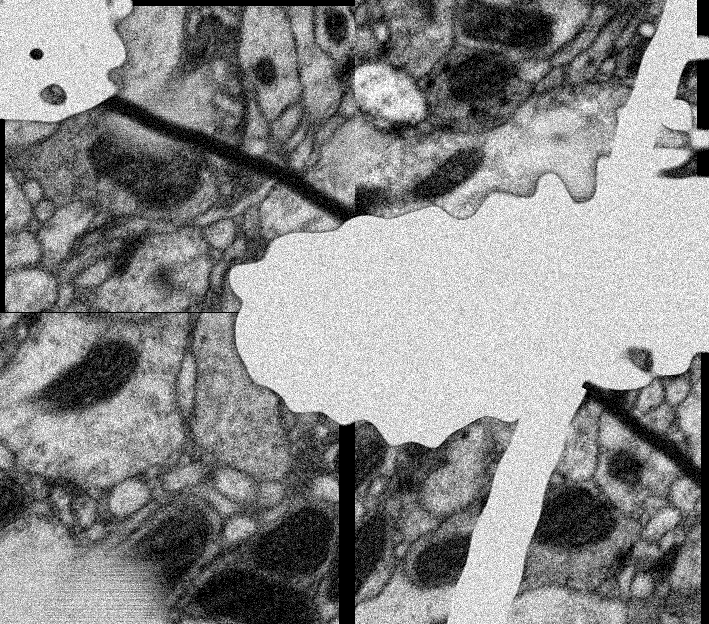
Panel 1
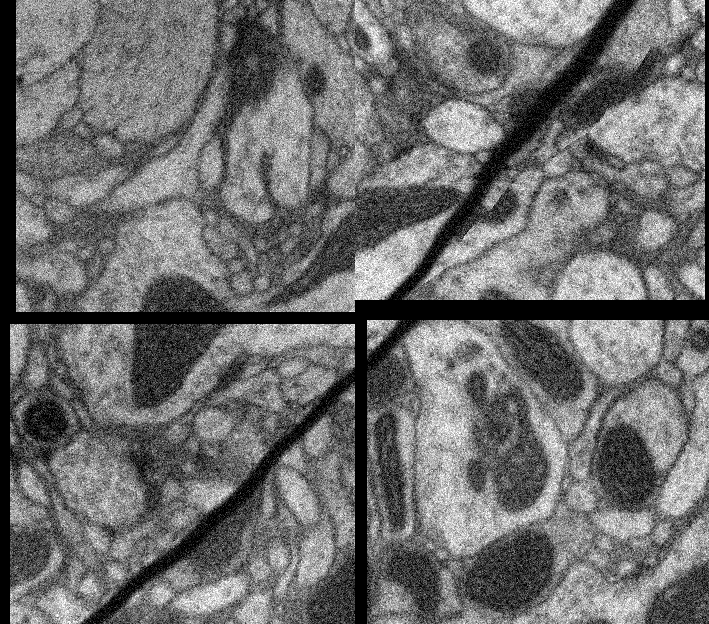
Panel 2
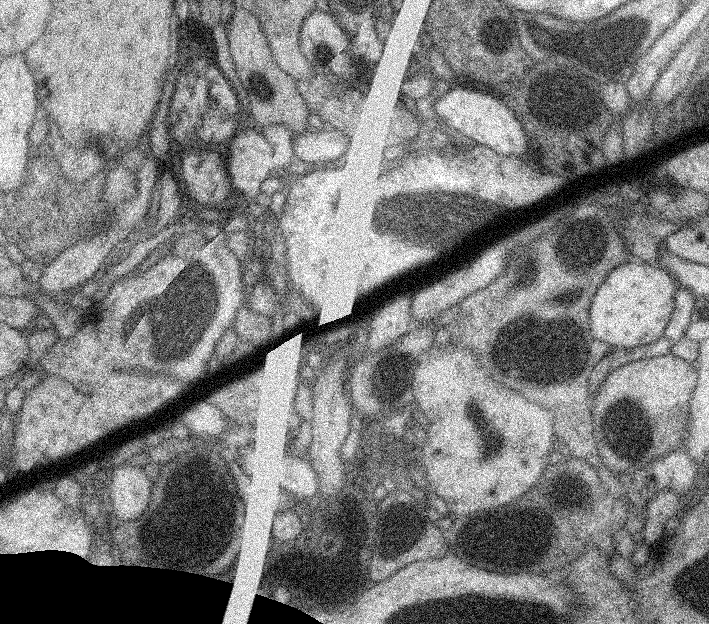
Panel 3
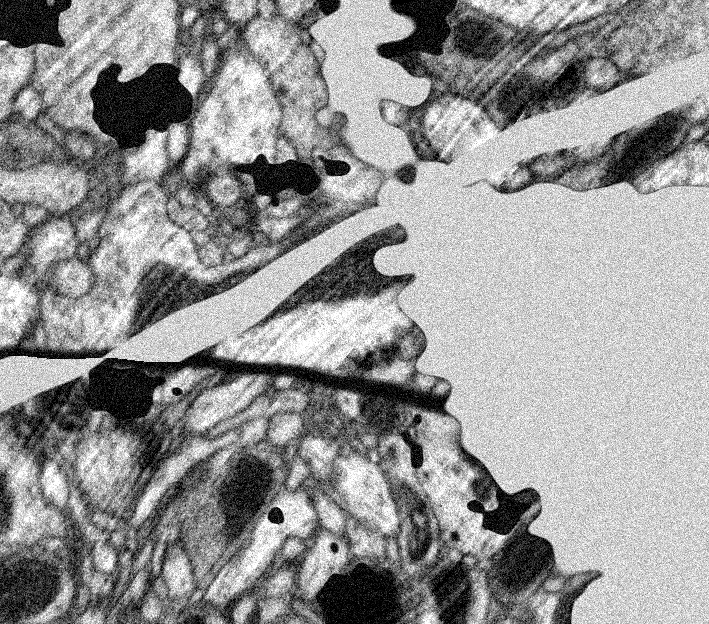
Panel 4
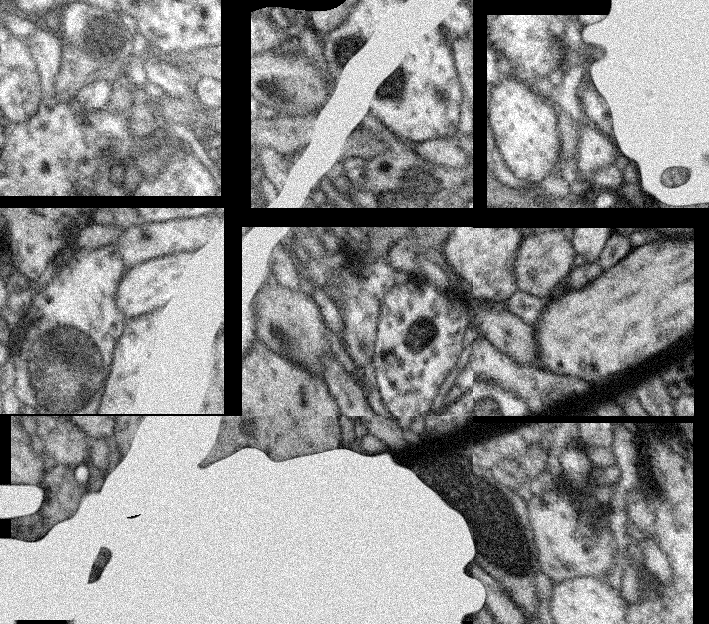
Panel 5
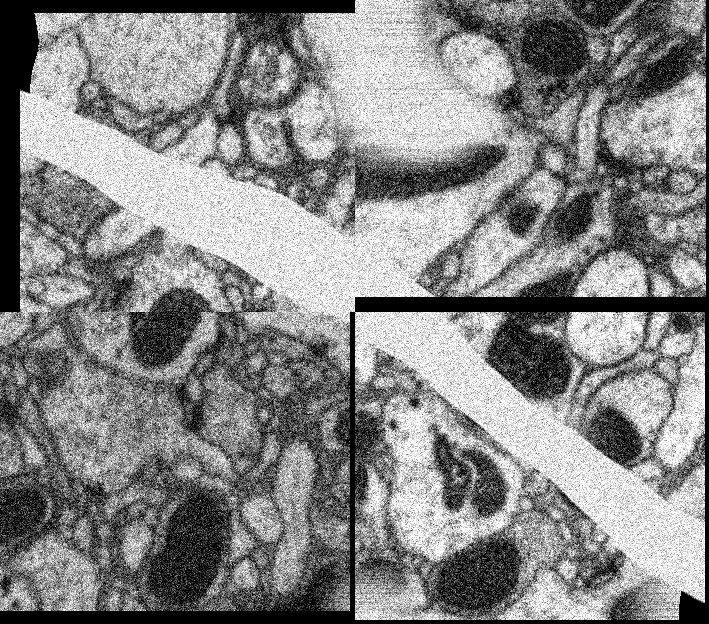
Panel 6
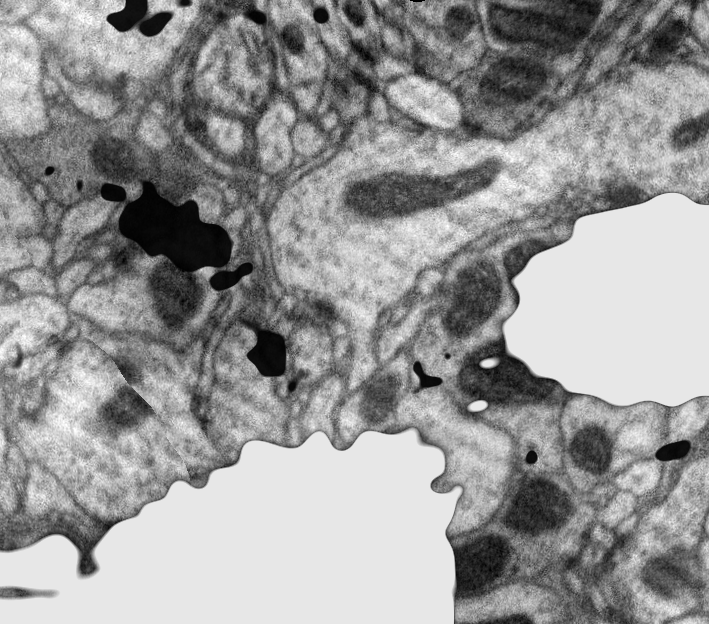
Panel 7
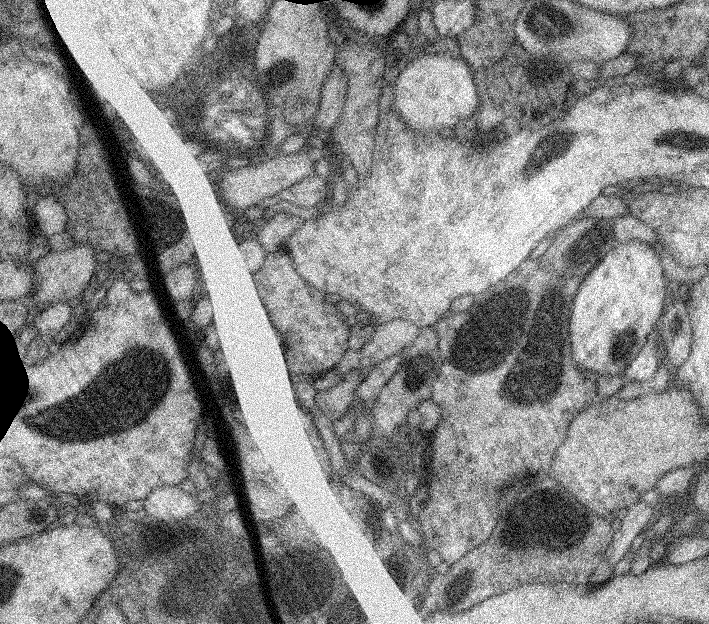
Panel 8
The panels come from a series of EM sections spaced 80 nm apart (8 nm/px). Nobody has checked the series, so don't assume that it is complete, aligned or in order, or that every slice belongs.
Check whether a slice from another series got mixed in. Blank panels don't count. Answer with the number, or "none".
5

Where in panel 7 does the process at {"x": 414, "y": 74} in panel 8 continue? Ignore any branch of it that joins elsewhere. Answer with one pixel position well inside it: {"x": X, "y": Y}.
{"x": 425, "y": 100}

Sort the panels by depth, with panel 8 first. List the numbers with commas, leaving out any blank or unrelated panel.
8, 1, 7, 3, 6, 2, 4

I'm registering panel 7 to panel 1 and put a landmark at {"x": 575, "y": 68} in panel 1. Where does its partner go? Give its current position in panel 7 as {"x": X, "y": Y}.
{"x": 605, "y": 49}

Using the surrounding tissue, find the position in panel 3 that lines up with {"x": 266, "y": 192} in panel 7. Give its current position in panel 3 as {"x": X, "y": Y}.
{"x": 272, "y": 192}

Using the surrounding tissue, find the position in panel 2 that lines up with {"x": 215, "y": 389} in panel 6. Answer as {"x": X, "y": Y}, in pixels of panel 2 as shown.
{"x": 228, "y": 409}

